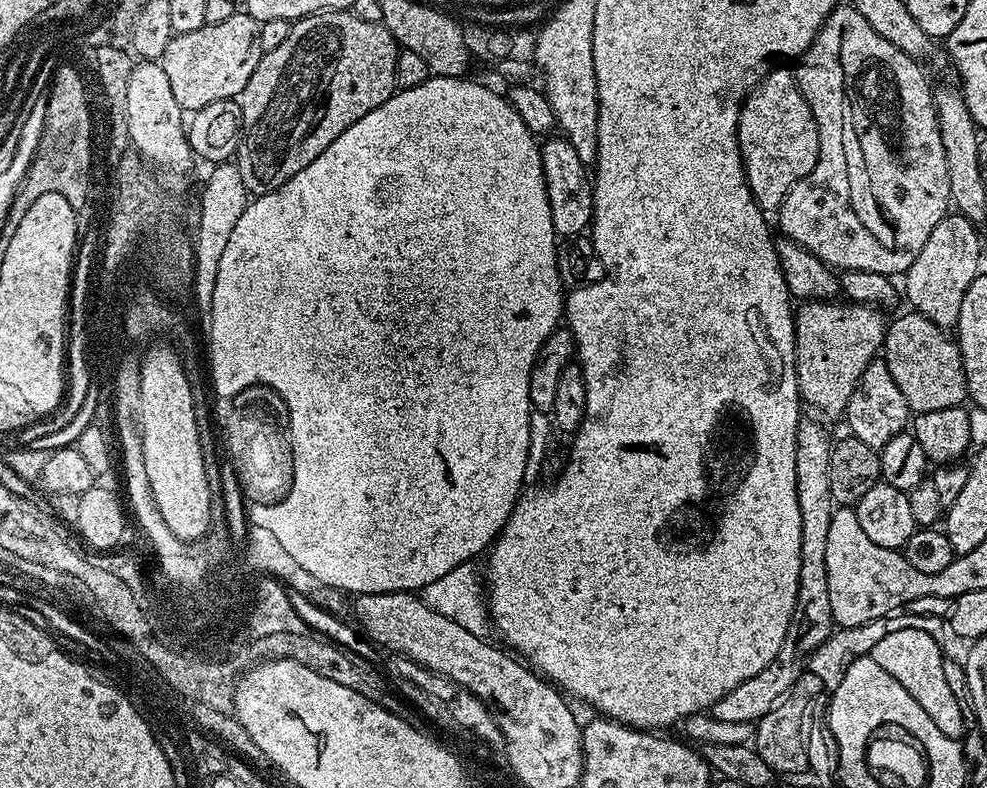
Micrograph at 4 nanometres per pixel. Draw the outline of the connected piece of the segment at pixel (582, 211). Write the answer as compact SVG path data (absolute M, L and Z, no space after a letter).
M552 134L540 144L542 174L546 178L546 198L550 198L550 218L554 218L557 237L582 236L589 231L594 210L593 177L589 165L578 158L574 146L563 135Z

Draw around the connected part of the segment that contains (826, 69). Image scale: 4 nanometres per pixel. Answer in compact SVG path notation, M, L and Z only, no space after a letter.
M848 2L841 3L840 7L829 14L826 22L818 30L814 42L804 51L803 56L799 57L795 65L797 86L800 87L803 98L812 107L814 122L817 123L820 153L814 168L789 190L785 200L781 202L778 209L781 228L779 231L789 236L794 242L798 242L798 246L810 250L810 254L817 256L823 264L833 270L846 272L870 270L874 274L899 277L908 270L911 263L921 253L922 246L934 231L934 226L937 226L938 222L950 212L952 204L950 170L946 170L946 149L942 147L942 134L938 130L938 118L932 97L934 88L933 85L928 85L928 80L919 67L922 68L916 58L907 56L902 49L898 49L878 34L870 23L866 22L862 14Z

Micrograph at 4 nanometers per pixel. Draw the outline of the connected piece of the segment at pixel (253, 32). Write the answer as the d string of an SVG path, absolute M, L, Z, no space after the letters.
M236 10L222 22L203 24L198 30L190 30L190 34L177 32L173 35L170 46L166 46L166 54L158 63L166 70L166 78L170 78L170 90L174 90L174 102L178 102L180 109L195 114L210 106L210 102L239 97L264 55L260 26L261 21L250 13Z

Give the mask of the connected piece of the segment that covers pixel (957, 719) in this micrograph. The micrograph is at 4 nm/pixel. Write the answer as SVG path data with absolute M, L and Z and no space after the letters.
M897 630L895 634L886 634L886 638L882 638L878 646L874 646L870 655L874 662L878 662L878 666L882 666L882 670L886 670L886 674L906 686L914 702L918 702L918 706L922 706L922 710L930 714L934 726L938 726L942 734L960 738L966 731L962 702L950 690L944 669L946 657L941 649L941 641L933 636L931 631L926 630Z

